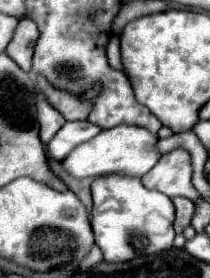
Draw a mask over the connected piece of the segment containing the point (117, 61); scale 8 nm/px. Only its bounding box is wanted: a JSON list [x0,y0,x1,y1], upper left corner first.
[107,37,125,73]

